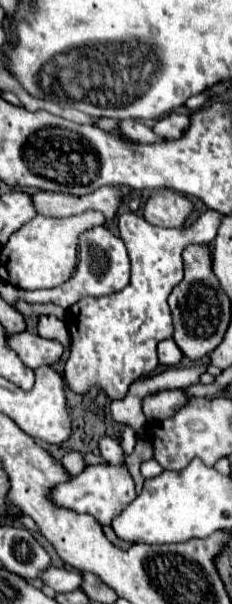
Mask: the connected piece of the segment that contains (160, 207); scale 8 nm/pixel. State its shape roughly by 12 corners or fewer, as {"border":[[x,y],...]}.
{"border":[[166,189],[148,199],[144,219],[182,227],[192,203]]}

